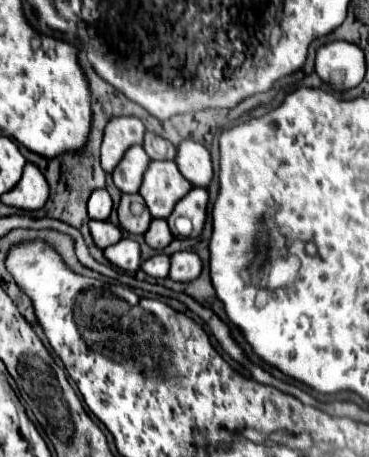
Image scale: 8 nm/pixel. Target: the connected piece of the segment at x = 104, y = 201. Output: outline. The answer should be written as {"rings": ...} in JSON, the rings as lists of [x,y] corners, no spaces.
{"rings":[[[96,189],[88,199],[88,215],[90,219],[106,221],[112,211],[112,199],[106,189]]]}

